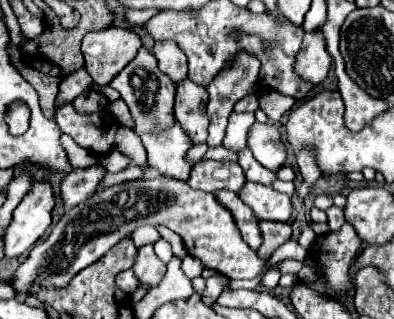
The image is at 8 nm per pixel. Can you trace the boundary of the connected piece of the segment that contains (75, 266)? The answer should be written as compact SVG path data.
M158 174L110 186L66 212L50 236L38 242L30 252L30 256L40 256L40 288L66 288L82 268L100 260L112 246L144 224L168 226L182 236L186 250L200 258L206 268L218 270L232 280L256 278L264 270L266 260L258 258L258 254L246 246L234 216L228 208L218 204L214 194L194 190L188 182Z

